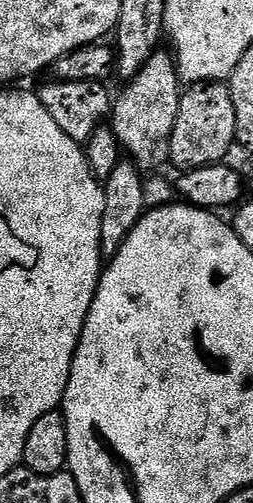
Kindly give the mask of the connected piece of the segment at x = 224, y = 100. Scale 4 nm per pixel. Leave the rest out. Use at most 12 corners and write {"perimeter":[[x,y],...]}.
{"perimeter":[[225,81],[182,92],[171,165],[224,162],[236,139]]}

